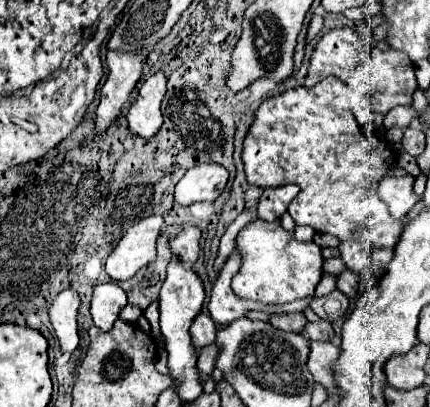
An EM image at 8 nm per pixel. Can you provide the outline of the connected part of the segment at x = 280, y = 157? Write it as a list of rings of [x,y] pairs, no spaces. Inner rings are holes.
[[[326,78],[314,88],[290,88],[284,94],[264,100],[254,112],[254,122],[244,140],[244,170],[246,180],[252,186],[270,188],[285,184],[298,184],[300,194],[290,204],[288,212],[294,218],[296,226],[312,226],[318,234],[330,234],[340,242],[354,240],[354,234],[362,230],[368,238],[370,250],[394,248],[402,234],[402,222],[396,222],[386,204],[378,198],[378,184],[396,166],[398,152],[388,146],[384,138],[368,138],[350,104],[348,104],[348,86],[338,78]]]

